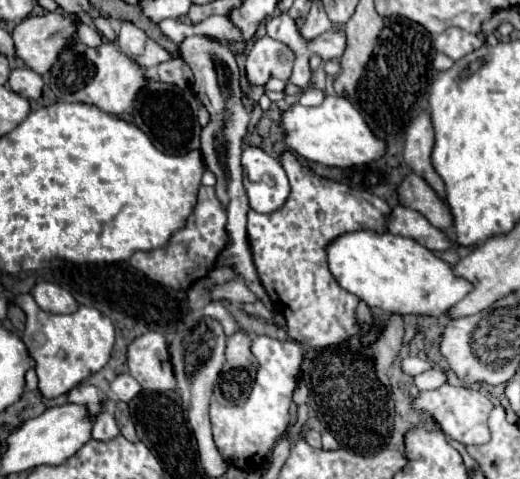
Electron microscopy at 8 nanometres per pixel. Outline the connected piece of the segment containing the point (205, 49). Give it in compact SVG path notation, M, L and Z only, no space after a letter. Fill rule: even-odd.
M191 35L185 37L179 45L181 49L181 57L183 61L193 69L195 75L195 85L193 85L193 93L199 99L201 105L205 105L205 109L211 115L211 121L207 123L207 127L203 127L201 131L201 153L203 153L203 161L207 165L209 171L215 173L217 183L217 197L229 217L227 221L227 231L229 231L229 245L221 255L221 263L231 265L247 283L247 287L265 303L267 309L271 309L271 301L259 281L257 269L253 265L253 257L249 253L249 245L247 245L247 211L249 211L249 201L245 195L245 187L243 187L243 171L241 171L241 147L243 147L243 137L247 135L247 127L249 127L249 115L243 107L243 91L241 91L241 75L239 75L239 67L235 61L235 55L231 53L229 47L221 45L217 39L205 37L205 35Z

